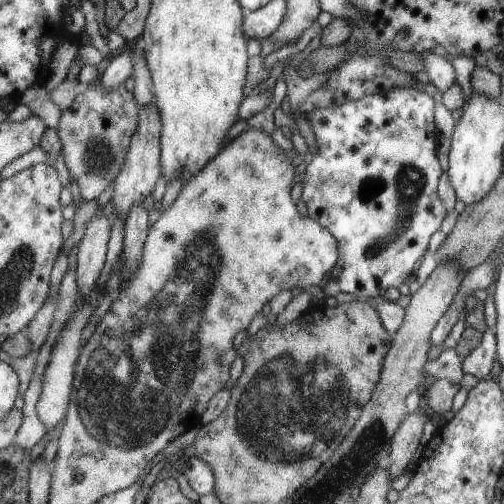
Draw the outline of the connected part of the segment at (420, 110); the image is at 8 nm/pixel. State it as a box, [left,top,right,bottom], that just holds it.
[300,87,446,301]

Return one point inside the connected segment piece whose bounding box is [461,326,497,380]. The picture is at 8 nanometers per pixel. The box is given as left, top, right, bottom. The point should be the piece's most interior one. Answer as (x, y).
(479, 362)

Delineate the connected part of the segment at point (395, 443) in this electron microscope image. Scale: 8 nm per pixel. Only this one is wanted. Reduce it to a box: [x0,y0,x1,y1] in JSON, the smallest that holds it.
[390,407,430,479]

